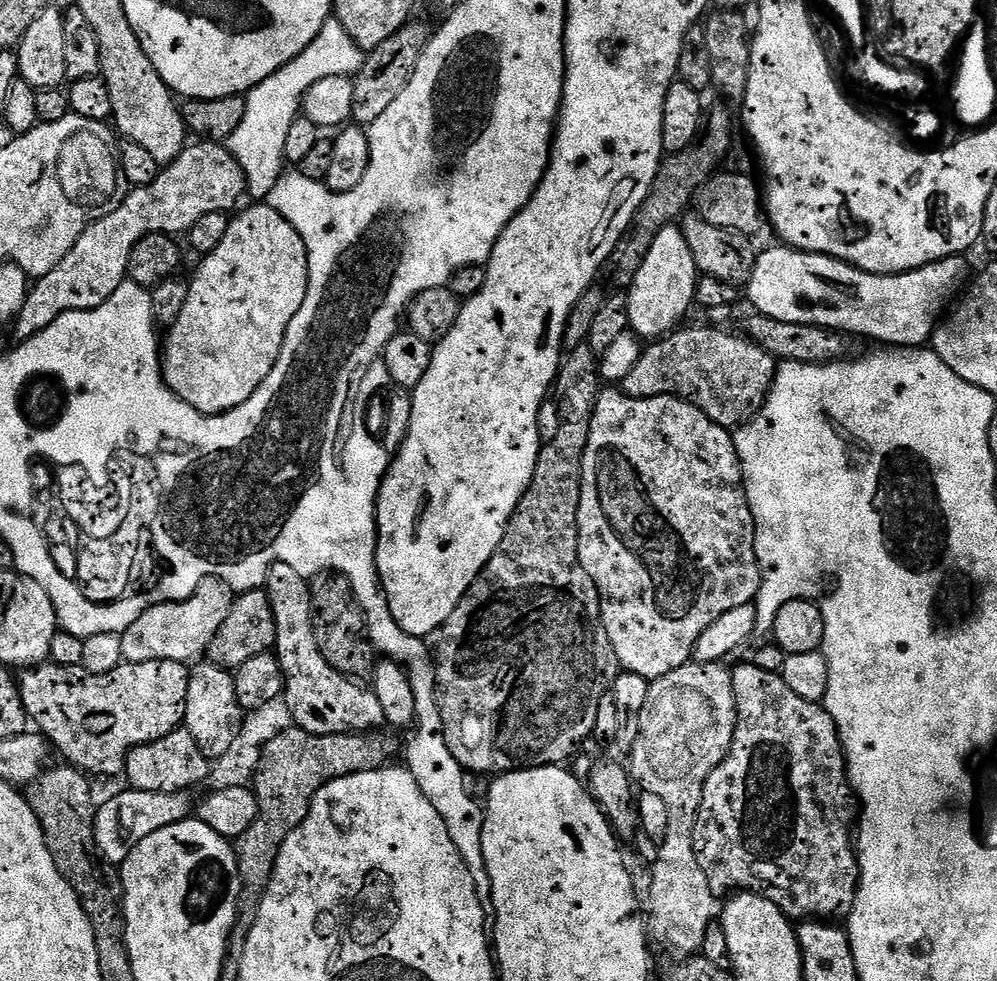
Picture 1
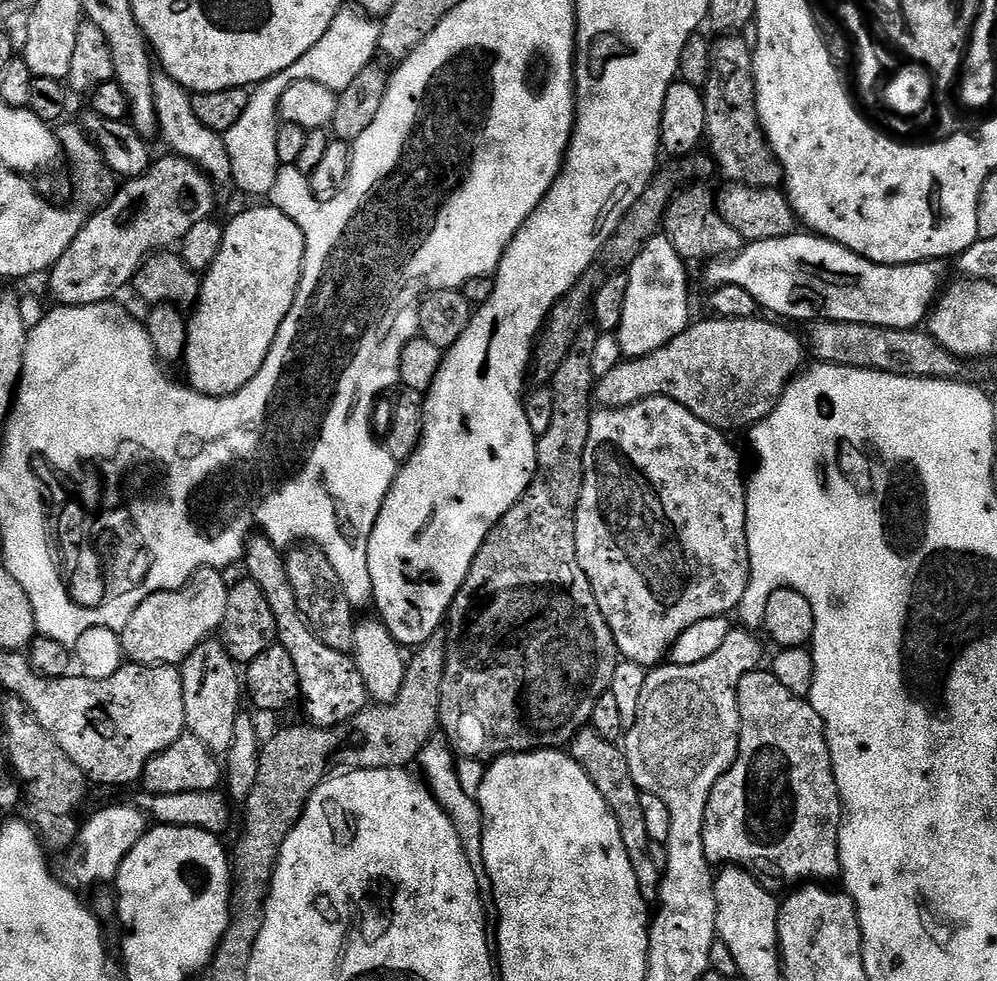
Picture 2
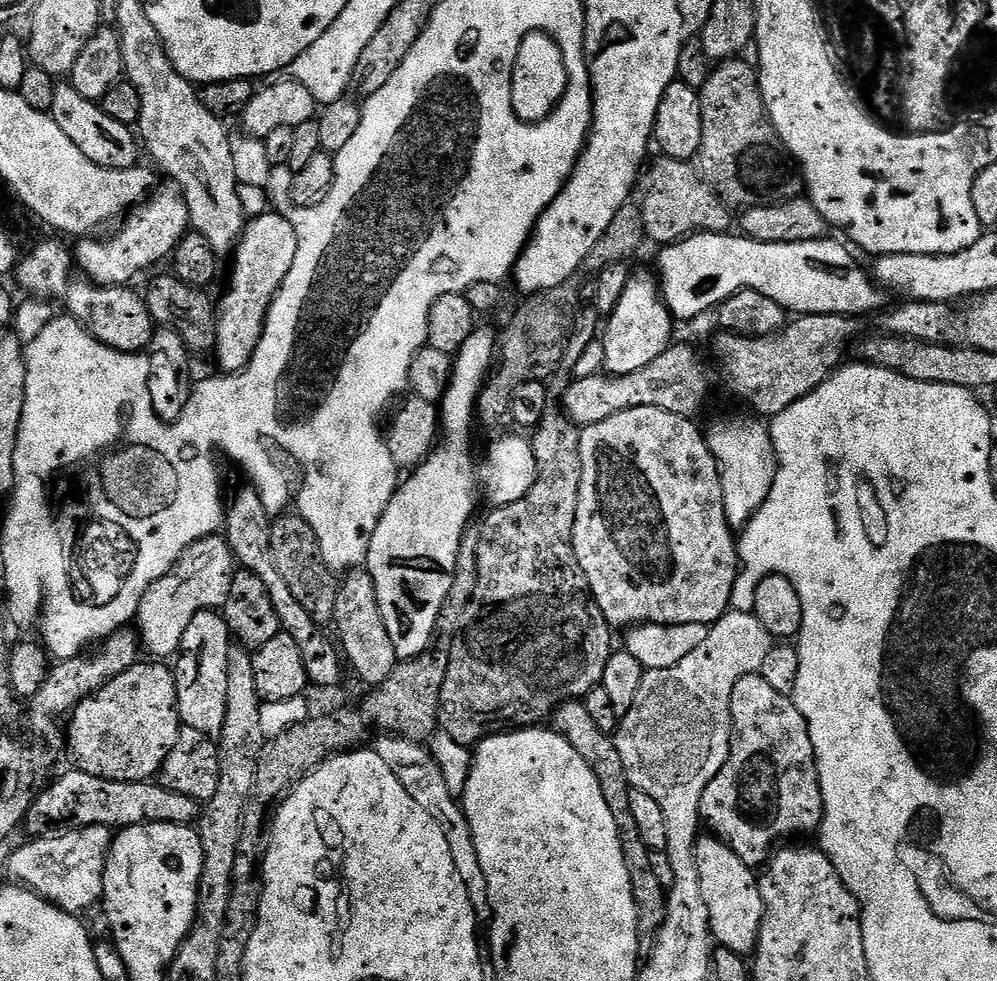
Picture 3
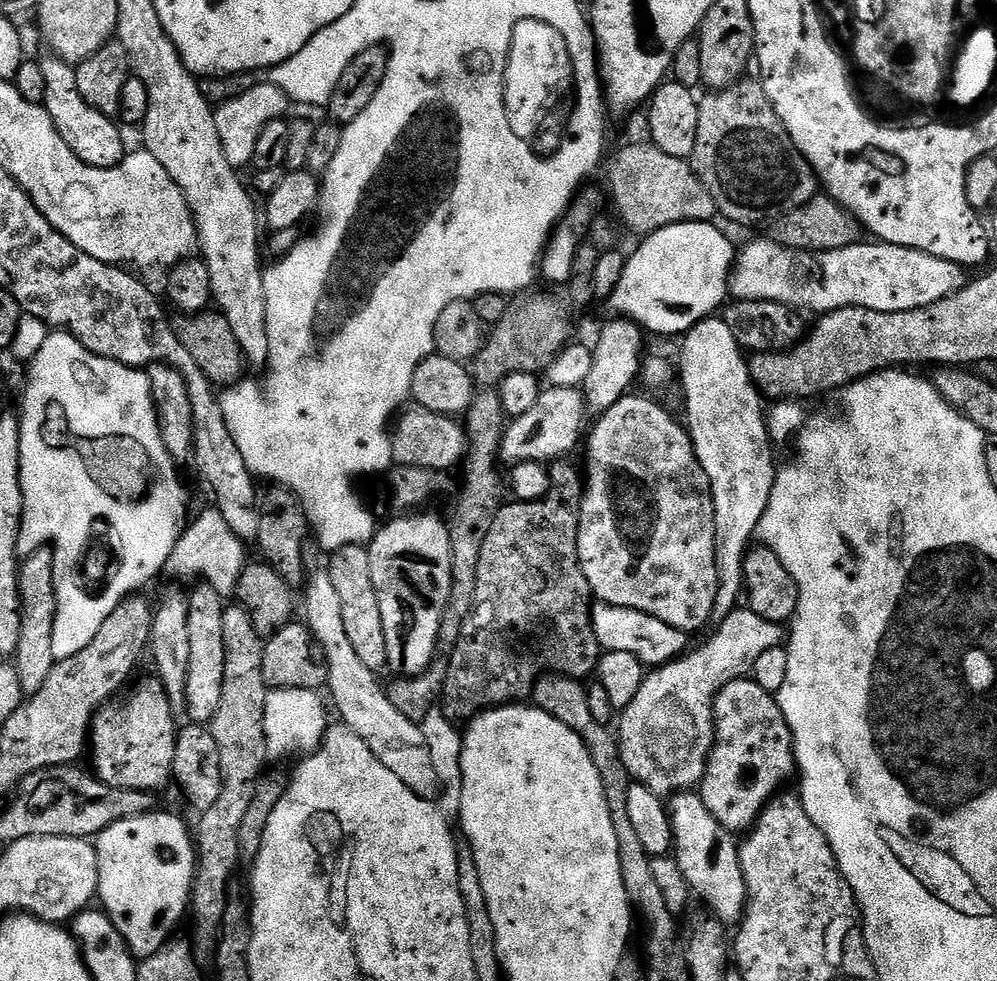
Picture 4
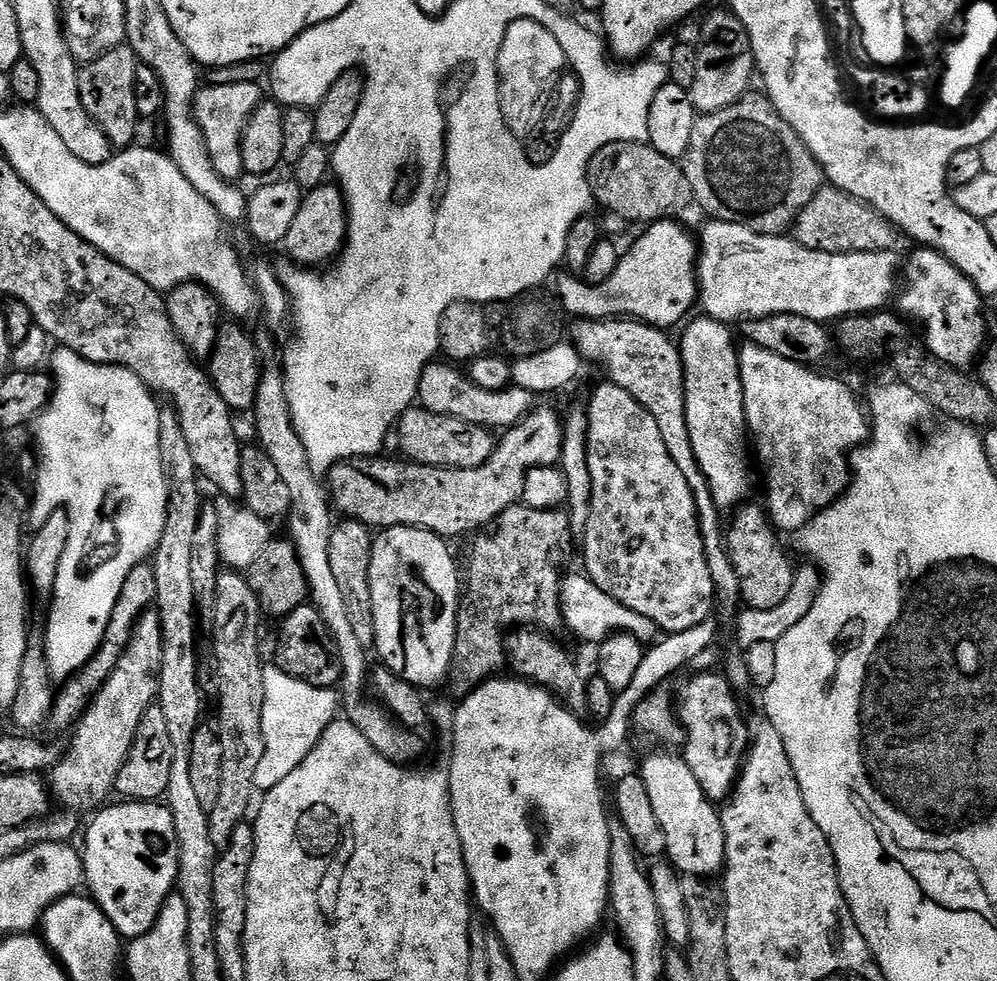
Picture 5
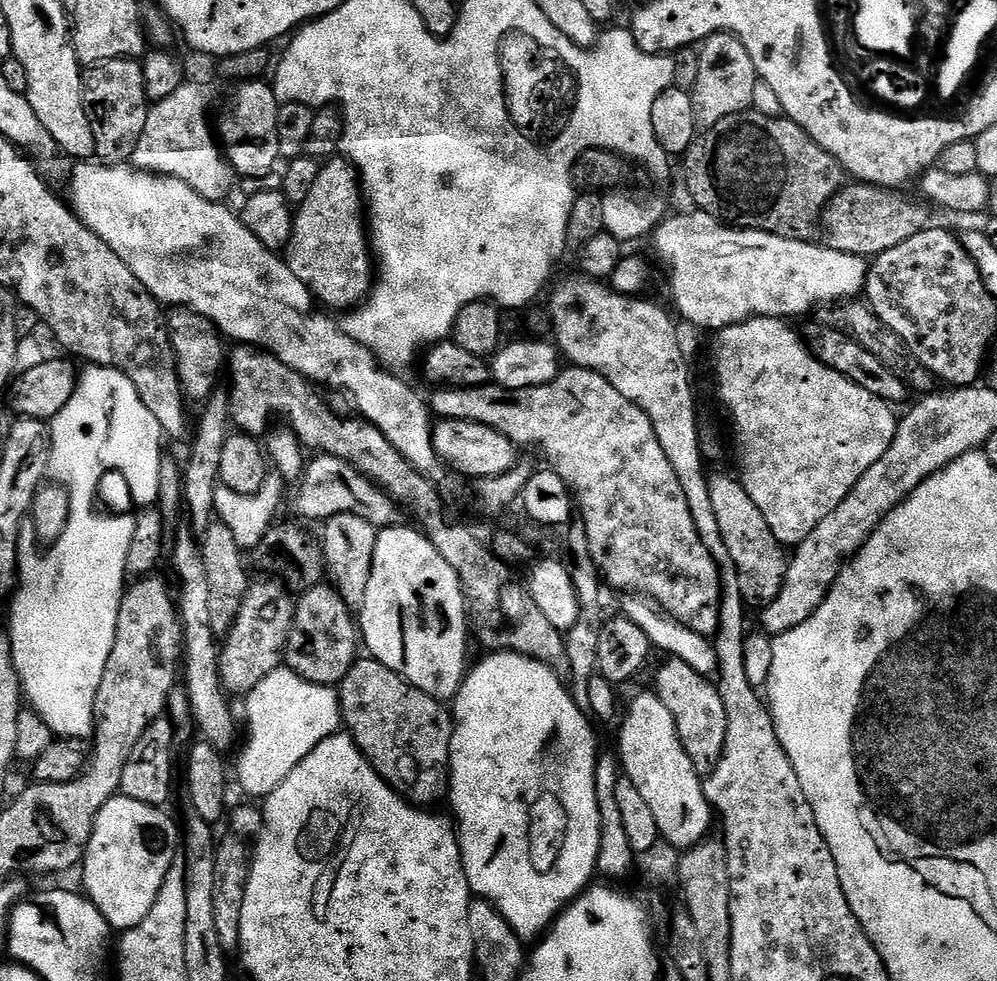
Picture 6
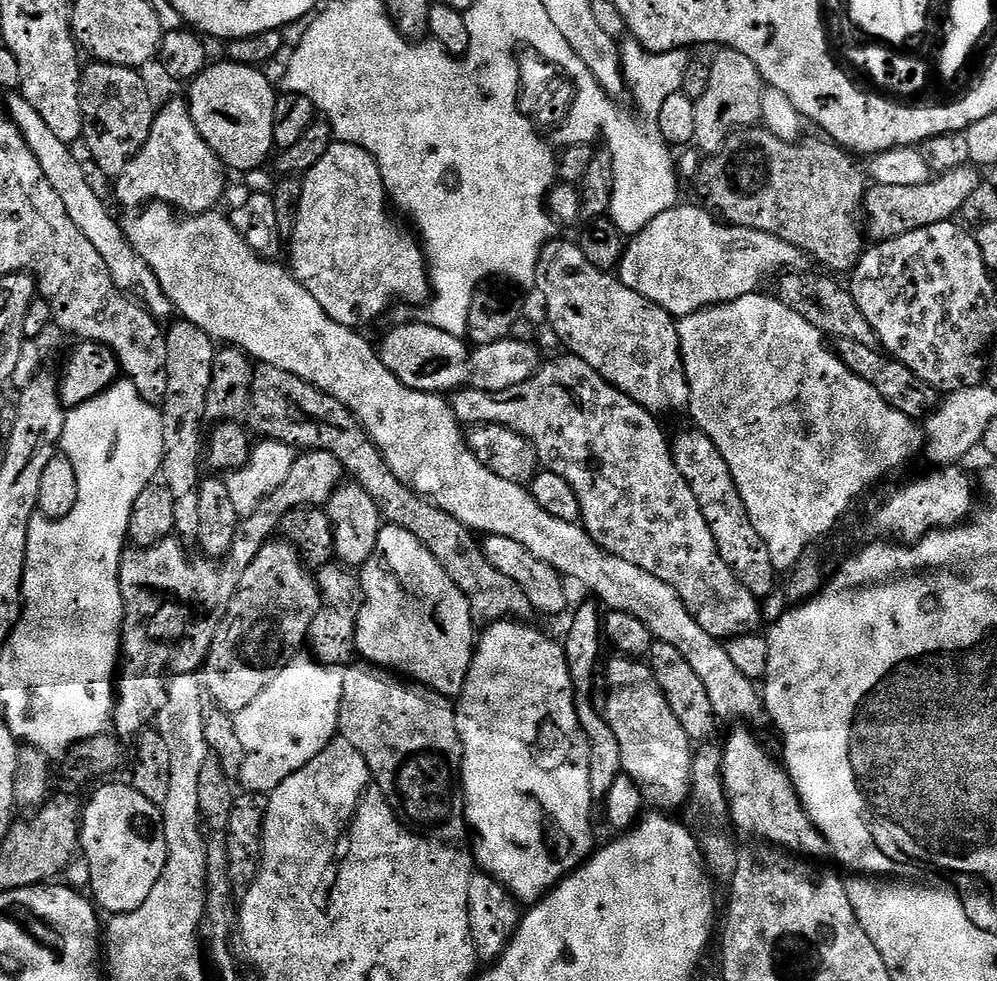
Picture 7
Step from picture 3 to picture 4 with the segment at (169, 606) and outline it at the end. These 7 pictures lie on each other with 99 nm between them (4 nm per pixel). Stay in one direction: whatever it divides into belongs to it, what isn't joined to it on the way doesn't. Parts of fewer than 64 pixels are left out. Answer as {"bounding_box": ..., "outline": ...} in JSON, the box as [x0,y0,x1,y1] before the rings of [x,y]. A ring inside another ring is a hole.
{"bounding_box":[167,506,246,597],"outline":[[[208,506],[208,509],[194,520],[181,532],[180,540],[174,546],[172,556],[168,560],[167,571],[181,576],[184,580],[193,579],[192,581],[197,579],[196,575],[200,575],[199,579],[212,584],[220,596],[231,597],[246,563],[245,541],[240,540],[238,534],[230,530],[230,526],[226,526],[226,518],[222,518],[222,514],[214,506]]]}

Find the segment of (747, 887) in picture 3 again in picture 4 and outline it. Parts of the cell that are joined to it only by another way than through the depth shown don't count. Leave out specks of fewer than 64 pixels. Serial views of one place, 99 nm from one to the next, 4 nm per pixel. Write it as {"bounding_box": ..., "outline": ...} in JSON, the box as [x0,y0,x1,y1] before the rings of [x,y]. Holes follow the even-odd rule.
{"bounding_box":[670,790,748,926],"outline":[[[692,790],[675,793],[670,800],[672,847],[689,889],[708,903],[707,911],[726,926],[739,925],[748,907],[748,891],[740,865],[738,840],[706,810],[702,798]]]}

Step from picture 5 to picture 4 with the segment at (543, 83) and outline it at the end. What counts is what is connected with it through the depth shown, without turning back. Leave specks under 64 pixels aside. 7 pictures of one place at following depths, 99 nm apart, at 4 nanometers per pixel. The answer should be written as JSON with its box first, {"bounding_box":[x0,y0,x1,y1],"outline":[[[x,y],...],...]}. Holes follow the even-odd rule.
{"bounding_box":[504,20,572,142],"outline":[[[523,20],[518,22],[518,26],[514,26],[512,37],[510,38],[510,54],[506,62],[506,74],[504,75],[504,105],[506,106],[506,118],[510,122],[510,130],[514,130],[514,134],[518,134],[518,138],[527,140],[529,142],[535,141],[535,136],[539,134],[540,127],[544,124],[544,115],[548,112],[548,107],[556,100],[556,95],[563,90],[564,87],[569,87],[572,80],[572,63],[570,62],[570,54],[566,50],[566,42],[564,35],[559,32],[554,26],[550,26],[546,22],[538,22],[537,20]]]}

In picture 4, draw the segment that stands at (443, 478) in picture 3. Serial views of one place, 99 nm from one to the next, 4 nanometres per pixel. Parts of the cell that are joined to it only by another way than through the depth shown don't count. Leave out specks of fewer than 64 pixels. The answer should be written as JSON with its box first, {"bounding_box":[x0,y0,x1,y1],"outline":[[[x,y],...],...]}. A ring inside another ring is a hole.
{"bounding_box":[367,514,452,677],"outline":[[[400,514],[388,525],[381,527],[376,535],[372,537],[372,543],[367,545],[370,554],[370,574],[374,578],[374,590],[378,590],[378,606],[382,606],[382,626],[386,630],[386,654],[388,655],[388,668],[396,671],[397,677],[416,676],[419,672],[424,672],[432,665],[434,657],[438,652],[436,639],[440,633],[440,623],[444,608],[448,605],[450,598],[450,586],[452,585],[452,575],[450,574],[450,538],[448,537],[448,526],[443,519],[436,516],[420,516],[421,514]]]}

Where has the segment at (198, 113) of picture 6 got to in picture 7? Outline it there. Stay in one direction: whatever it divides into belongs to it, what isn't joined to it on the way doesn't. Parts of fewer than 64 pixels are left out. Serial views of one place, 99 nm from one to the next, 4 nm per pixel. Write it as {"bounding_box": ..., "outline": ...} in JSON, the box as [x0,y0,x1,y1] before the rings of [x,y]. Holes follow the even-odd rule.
{"bounding_box":[115,98,224,214],"outline":[[[180,98],[157,111],[146,146],[134,157],[130,166],[115,177],[116,200],[124,208],[139,209],[155,202],[184,214],[211,212],[224,196],[224,175],[224,163],[216,157],[214,150],[210,150],[202,134],[198,134],[188,101]]]}

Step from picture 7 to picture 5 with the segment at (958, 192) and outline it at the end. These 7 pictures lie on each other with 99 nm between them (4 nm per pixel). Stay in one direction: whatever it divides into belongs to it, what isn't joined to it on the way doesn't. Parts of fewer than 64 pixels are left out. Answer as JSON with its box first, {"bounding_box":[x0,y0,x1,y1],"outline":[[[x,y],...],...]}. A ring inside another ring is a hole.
{"bounding_box":[794,186,898,254],"outline":[[[825,186],[814,194],[810,202],[796,216],[794,238],[806,250],[818,250],[822,254],[870,254],[890,252],[897,246],[898,229],[878,210],[866,202],[846,194],[842,190]]]}

